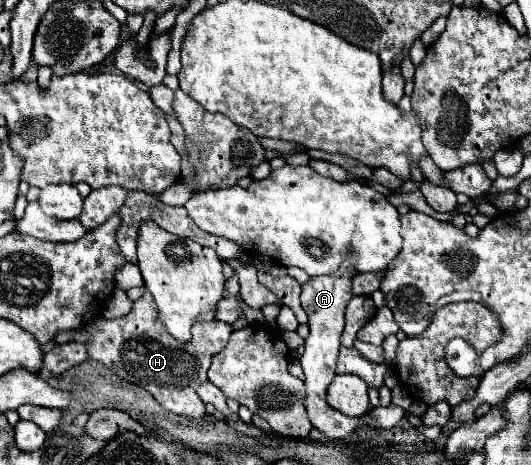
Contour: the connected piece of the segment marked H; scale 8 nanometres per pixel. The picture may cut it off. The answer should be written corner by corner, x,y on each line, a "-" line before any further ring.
149,292
137,302
127,316
115,320
99,320
95,326
87,330
69,330
59,332
55,336
57,344
65,344
69,340
85,342
87,352
93,360
103,362
109,370
113,370
121,380
131,382
147,390
165,410
187,416
187,418
203,418
205,404
197,396
197,386
207,382
207,370
211,366
211,356
221,352
229,342
233,328
225,322
197,322
191,328
191,340
179,342
171,334
167,334
159,322
157,306

